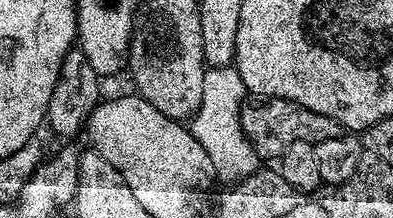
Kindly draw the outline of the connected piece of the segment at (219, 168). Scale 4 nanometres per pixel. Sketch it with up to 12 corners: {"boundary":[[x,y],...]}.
{"boundary":[[233,66],[206,68],[189,128],[216,176],[234,183],[261,159],[242,131],[247,92]]}

